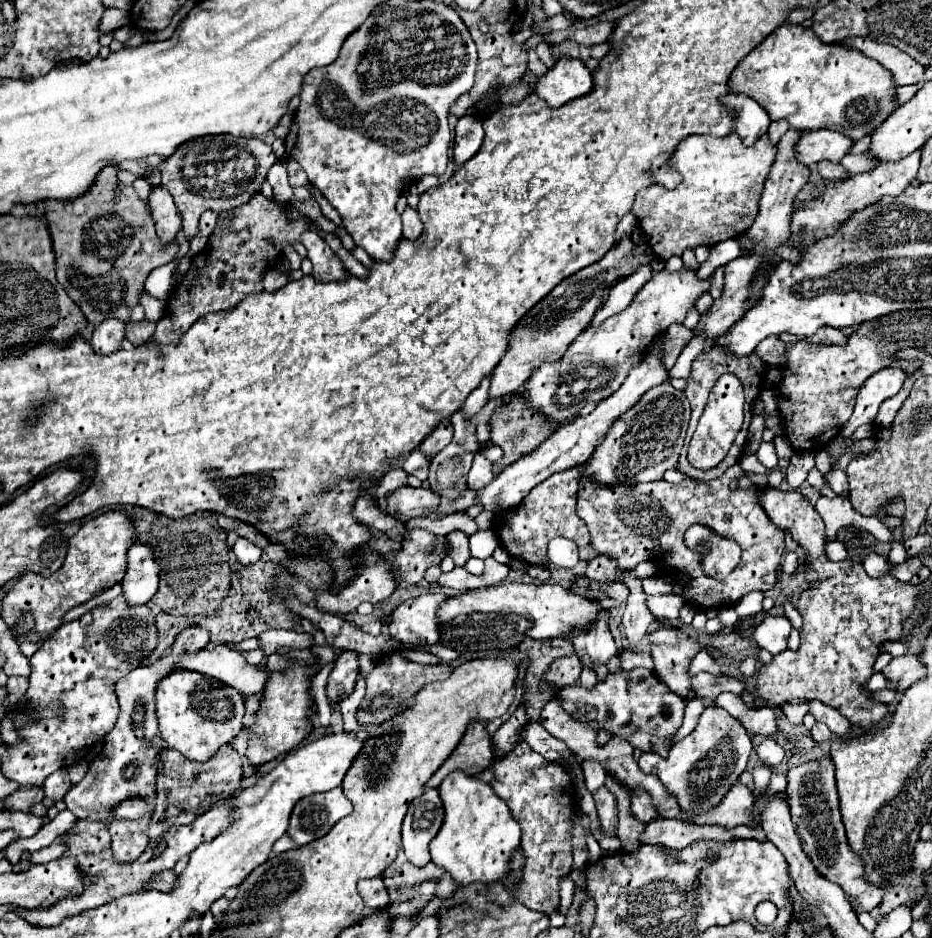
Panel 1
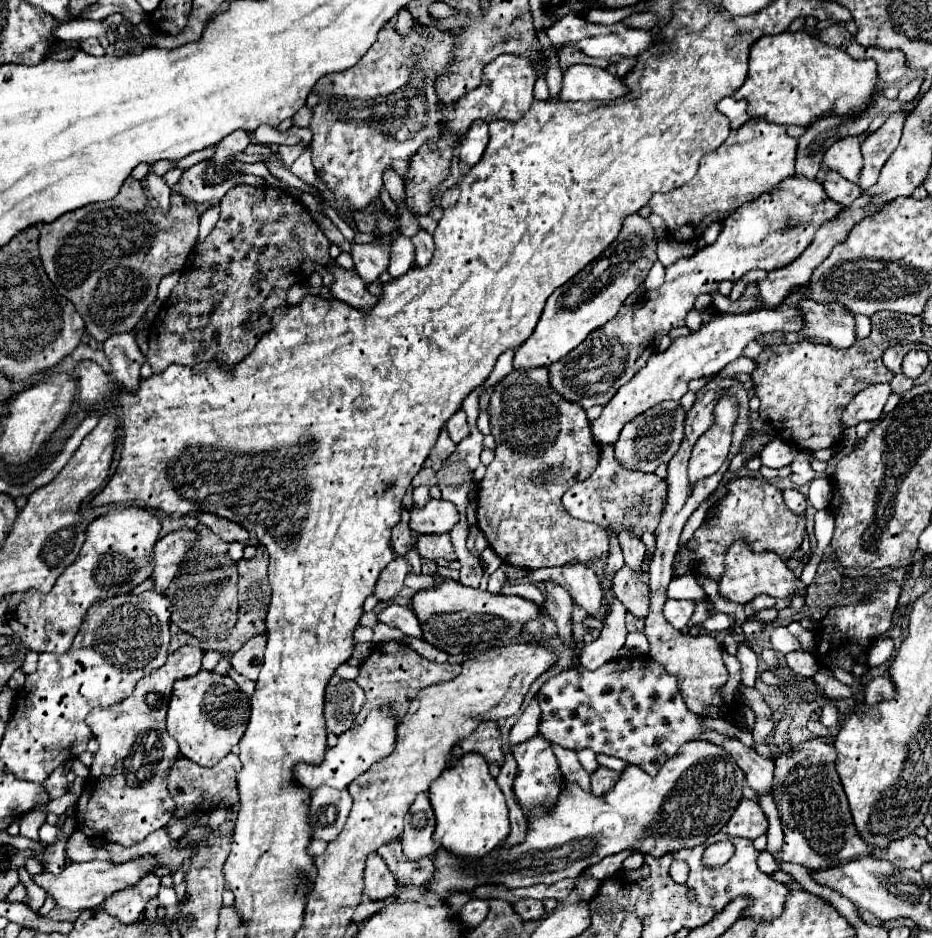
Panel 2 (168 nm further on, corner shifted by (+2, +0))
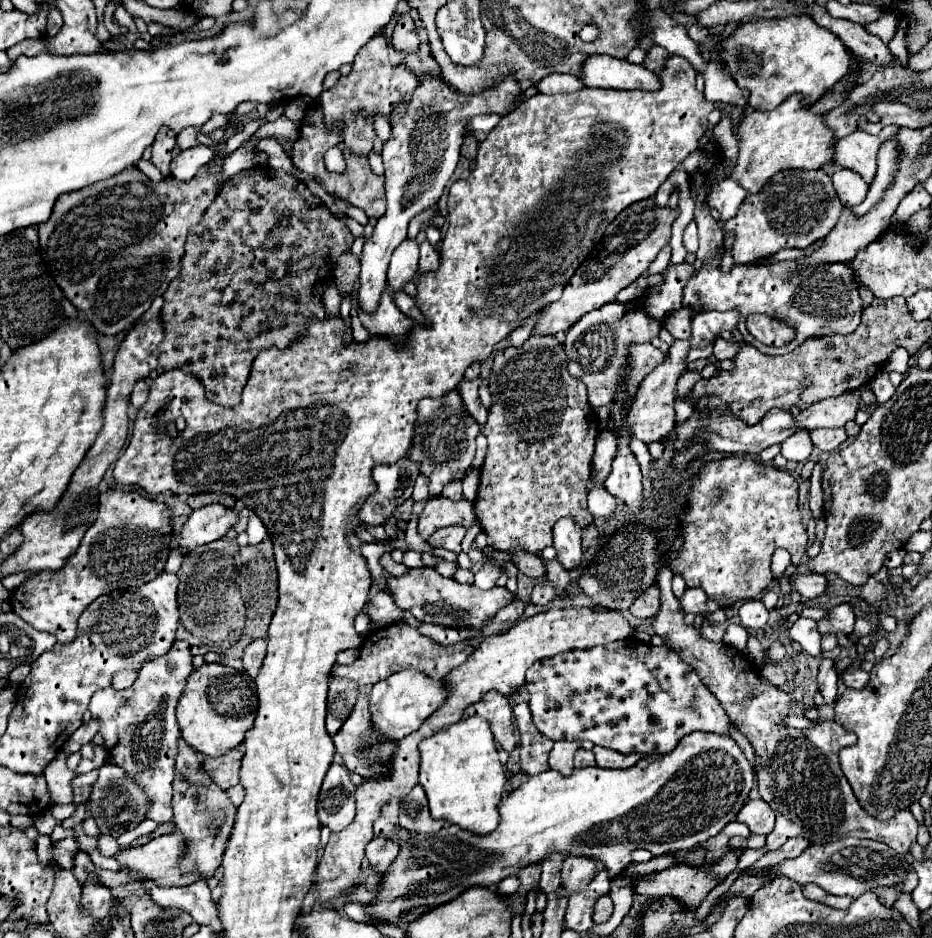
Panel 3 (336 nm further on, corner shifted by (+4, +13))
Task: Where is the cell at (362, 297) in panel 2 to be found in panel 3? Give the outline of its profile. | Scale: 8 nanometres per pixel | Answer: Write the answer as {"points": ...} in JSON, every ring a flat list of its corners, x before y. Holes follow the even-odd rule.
{"points":[[385,292,379,300,379,306,375,312,365,312,357,306,357,314,361,324,371,332,379,336,395,336,395,340,401,340,413,326,413,320,409,320,391,300,391,296]]}

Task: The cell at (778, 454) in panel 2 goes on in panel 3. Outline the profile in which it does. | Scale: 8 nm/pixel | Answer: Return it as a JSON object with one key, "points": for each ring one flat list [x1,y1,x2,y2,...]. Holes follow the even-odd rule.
{"points":[[809,432,789,436,787,440,781,442,781,454,787,460,795,460,795,462,805,462,811,454,811,448,813,448,813,442,809,438]]}

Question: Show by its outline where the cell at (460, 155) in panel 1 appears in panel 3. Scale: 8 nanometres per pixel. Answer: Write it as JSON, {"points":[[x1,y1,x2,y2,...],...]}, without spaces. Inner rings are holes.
{"points":[[481,114,481,116,475,116,469,122,469,132,471,132,471,136,477,142,483,142,489,136,489,132,499,124,499,120,501,120,499,114]]}

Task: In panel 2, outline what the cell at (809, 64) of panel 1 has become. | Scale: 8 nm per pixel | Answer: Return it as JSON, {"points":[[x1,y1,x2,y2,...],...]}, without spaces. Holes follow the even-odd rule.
{"points":[[783,31,781,35,759,37,749,53,749,75,741,89,733,95,735,99,745,99,749,103,749,117,765,117,779,125,811,125,831,113,855,113,855,109,865,109,867,101,877,91,877,65,875,61,855,61,843,49,827,45,805,31]]}

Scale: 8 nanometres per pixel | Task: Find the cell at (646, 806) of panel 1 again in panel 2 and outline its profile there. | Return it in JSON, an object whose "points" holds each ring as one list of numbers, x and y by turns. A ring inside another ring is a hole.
{"points":[[691,741,683,745,655,777,647,775,635,765,627,765,623,777,601,797,593,795,591,791,583,791,577,783,565,781,555,805,537,807,527,813,527,835,521,843,509,849,497,847,483,857,457,857,445,849,439,849,433,855,433,877,425,883,425,887,439,899,447,899,453,893,471,893,479,885,501,885,507,889,531,887,537,883,553,885,567,877,579,877,583,869,599,863,607,855,621,851,631,849,643,855,663,857,667,853,691,849,705,843,709,835,719,833,727,825,743,797,743,781,745,773,739,769,739,765,735,765,735,759,709,741]]}

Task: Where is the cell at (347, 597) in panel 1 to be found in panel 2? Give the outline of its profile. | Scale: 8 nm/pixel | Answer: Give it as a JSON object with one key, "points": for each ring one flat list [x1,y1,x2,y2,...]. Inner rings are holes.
{"points":[[397,557,381,571,381,577,377,581,373,595,377,595,377,599,381,599,381,601,393,599,403,589,403,579,407,573,409,573,407,561,403,557]]}

